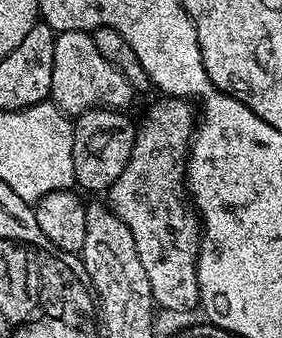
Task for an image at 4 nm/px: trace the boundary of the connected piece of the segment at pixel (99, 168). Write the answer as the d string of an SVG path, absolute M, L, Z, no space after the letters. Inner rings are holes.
M89 108L74 120L74 184L83 193L105 193L116 182L116 178L124 174L124 166L128 166L128 158L132 155L136 131L135 121L130 121L126 115L125 111L112 108Z

